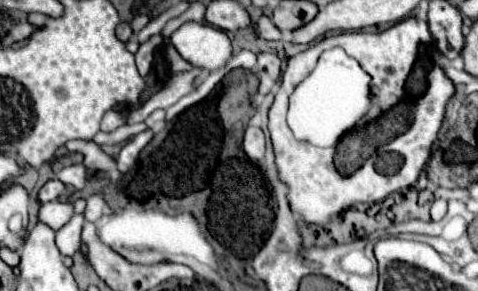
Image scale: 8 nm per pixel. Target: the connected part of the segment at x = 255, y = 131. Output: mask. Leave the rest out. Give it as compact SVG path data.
M248 126L242 146L244 146L244 152L248 154L248 158L258 162L264 156L264 146L266 146L264 132L258 126Z

